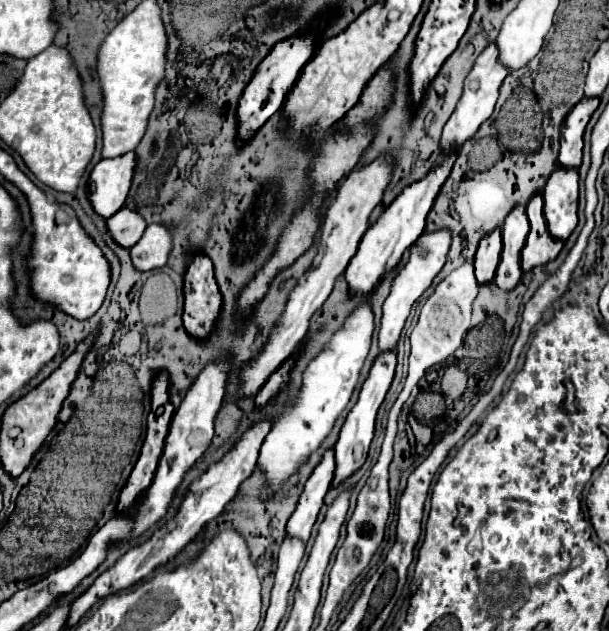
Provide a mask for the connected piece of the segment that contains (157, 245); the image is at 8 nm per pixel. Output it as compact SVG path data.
M148 225L140 241L130 249L136 271L150 271L164 267L170 253L170 231L166 225Z

